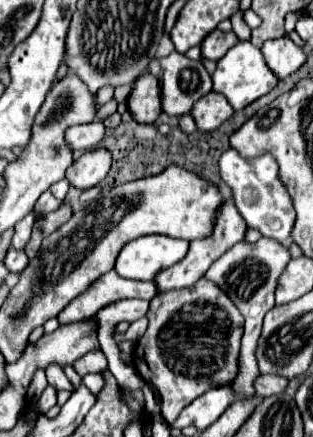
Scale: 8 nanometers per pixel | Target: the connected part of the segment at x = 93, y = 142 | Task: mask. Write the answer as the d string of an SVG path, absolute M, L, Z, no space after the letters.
M97 120L93 124L83 124L83 126L69 128L67 138L69 138L73 150L85 152L85 150L93 150L103 140L103 134L105 134L105 126Z

